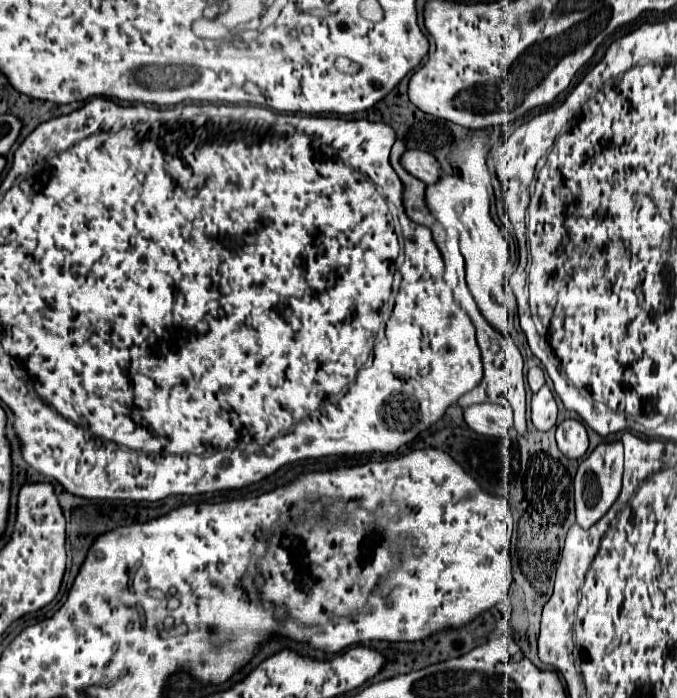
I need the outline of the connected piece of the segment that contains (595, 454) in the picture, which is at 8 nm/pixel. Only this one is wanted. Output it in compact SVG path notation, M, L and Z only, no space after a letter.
M602 443L598 445L578 467L574 487L576 487L576 523L582 529L592 527L616 501L622 483L622 443Z

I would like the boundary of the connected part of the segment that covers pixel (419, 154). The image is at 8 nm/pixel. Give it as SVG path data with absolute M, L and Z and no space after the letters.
M406 151L402 155L402 167L412 173L416 179L424 181L426 185L432 185L440 179L440 163L434 159L434 155L426 151Z

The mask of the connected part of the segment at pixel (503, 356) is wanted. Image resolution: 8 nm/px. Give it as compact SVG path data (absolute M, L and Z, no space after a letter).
M464 297L462 307L464 307L464 311L470 315L470 319L472 319L472 323L474 323L474 327L476 327L476 339L478 339L478 347L480 347L480 351L482 351L484 379L480 381L480 385L478 385L474 391L468 391L466 395L462 395L460 401L458 401L458 405L466 409L466 407L470 407L472 403L484 403L484 401L488 401L488 385L490 385L496 393L504 395L516 411L518 411L520 407L524 409L524 415L518 415L518 417L514 417L514 419L516 419L516 423L524 421L524 435L526 435L526 387L524 387L524 373L522 373L522 355L520 355L518 347L512 343L512 339L504 339L494 327L488 325L488 321L480 315L478 307L474 305L474 301L472 301L470 297Z

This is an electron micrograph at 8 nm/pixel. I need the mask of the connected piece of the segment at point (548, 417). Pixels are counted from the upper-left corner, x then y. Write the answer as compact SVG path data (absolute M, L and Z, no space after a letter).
M544 385L538 393L532 397L532 423L538 431L548 431L556 425L558 417L558 405L552 395L552 391Z

